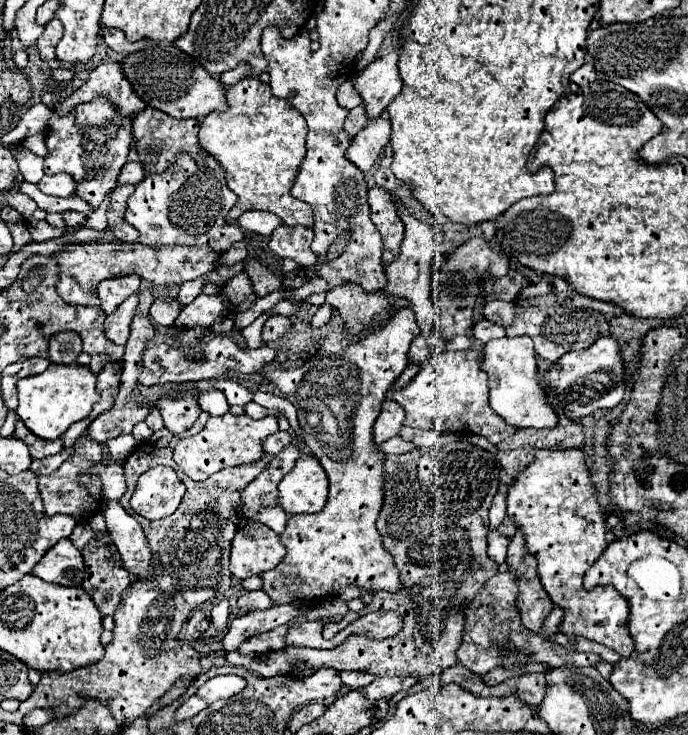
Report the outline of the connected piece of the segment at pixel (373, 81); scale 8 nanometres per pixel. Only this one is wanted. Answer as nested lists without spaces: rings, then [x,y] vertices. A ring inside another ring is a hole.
[[[399,50],[389,52],[383,58],[377,58],[371,66],[367,66],[355,80],[355,90],[363,100],[365,114],[369,120],[379,118],[389,102],[401,92],[403,80],[397,70]]]

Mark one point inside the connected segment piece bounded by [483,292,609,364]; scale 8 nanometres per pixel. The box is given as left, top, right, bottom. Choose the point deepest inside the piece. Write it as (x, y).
(554, 329)

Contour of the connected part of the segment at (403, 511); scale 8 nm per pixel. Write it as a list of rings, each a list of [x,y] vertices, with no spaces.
[[[451,442],[451,444],[443,444],[443,446],[437,446],[437,454],[441,454],[441,462],[437,462],[437,466],[385,466],[385,478],[383,478],[383,492],[385,492],[385,502],[381,506],[381,512],[379,512],[379,518],[377,518],[377,532],[381,534],[381,540],[385,544],[385,550],[393,556],[393,562],[399,570],[399,578],[401,578],[401,584],[403,588],[399,592],[375,592],[373,594],[373,602],[369,606],[365,606],[359,616],[365,616],[373,610],[395,610],[397,614],[403,616],[403,630],[395,636],[395,638],[387,638],[387,640],[369,640],[369,638],[349,638],[345,644],[341,644],[339,648],[333,648],[333,650],[313,650],[313,648],[301,648],[301,646],[285,646],[283,650],[277,650],[277,652],[265,652],[265,654],[241,654],[237,650],[233,652],[227,652],[225,654],[225,660],[233,666],[243,666],[247,670],[251,670],[253,674],[261,676],[261,678],[273,678],[273,676],[279,676],[279,674],[291,674],[295,666],[301,666],[301,664],[307,664],[309,668],[321,668],[321,666],[329,666],[333,670],[363,670],[363,672],[369,672],[373,676],[415,676],[419,680],[427,678],[427,676],[433,676],[433,674],[441,674],[443,670],[451,668],[457,664],[457,648],[461,644],[461,638],[463,638],[463,626],[465,626],[465,616],[461,614],[463,612],[463,604],[467,604],[479,590],[481,586],[497,574],[497,564],[487,556],[487,532],[489,532],[489,508],[491,508],[491,502],[493,502],[493,496],[497,494],[497,488],[499,488],[499,476],[501,476],[501,468],[499,468],[499,462],[495,460],[495,454],[475,446],[475,444],[469,444],[469,442]]]

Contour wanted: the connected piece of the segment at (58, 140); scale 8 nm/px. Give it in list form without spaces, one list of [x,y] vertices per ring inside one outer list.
[[[97,98],[97,102],[93,100],[89,104],[79,104],[77,110],[63,118],[53,112],[47,130],[49,156],[45,158],[45,174],[69,174],[77,182],[75,194],[89,202],[89,206],[95,210],[117,182],[117,176],[127,162],[131,142],[133,132],[129,120],[121,118],[121,114],[109,102],[105,102],[105,98]]]

